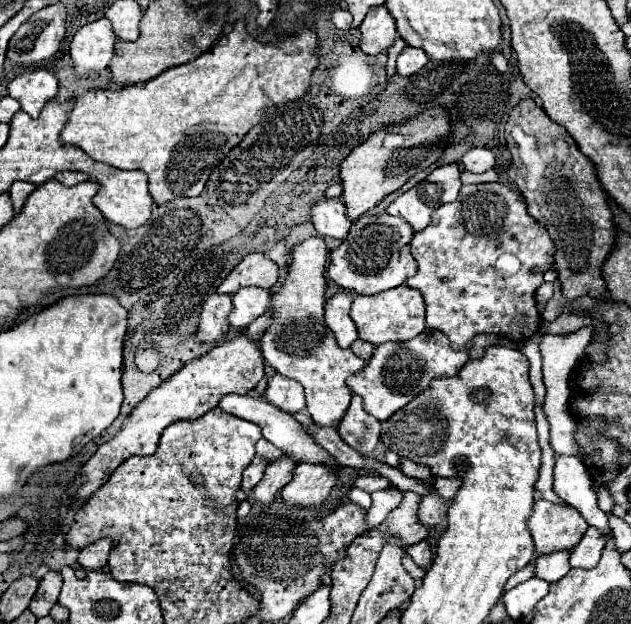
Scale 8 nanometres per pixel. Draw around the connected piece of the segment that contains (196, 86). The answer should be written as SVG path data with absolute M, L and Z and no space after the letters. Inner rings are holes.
M238 21L232 31L222 37L210 51L184 65L172 67L144 85L130 85L120 91L86 91L74 97L60 141L80 147L94 161L108 163L118 169L140 169L148 175L150 195L154 203L166 203L178 197L196 197L202 193L210 171L236 147L250 127L258 125L268 107L282 101L300 99L310 87L310 75L318 65L312 55L316 35L310 29L298 27L298 33L284 43L262 45L250 39L244 23ZM198 127L202 137L198 137Z

